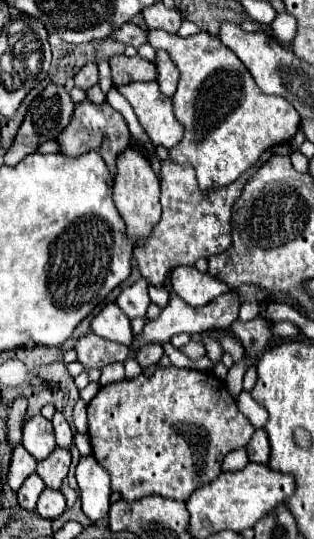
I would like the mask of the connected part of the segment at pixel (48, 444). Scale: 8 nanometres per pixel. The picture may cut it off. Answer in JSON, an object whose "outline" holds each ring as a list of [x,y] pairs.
{"outline":[[[43,415],[27,419],[23,425],[23,447],[33,453],[37,461],[47,459],[49,453],[53,453],[53,449],[57,447],[51,421]]]}

